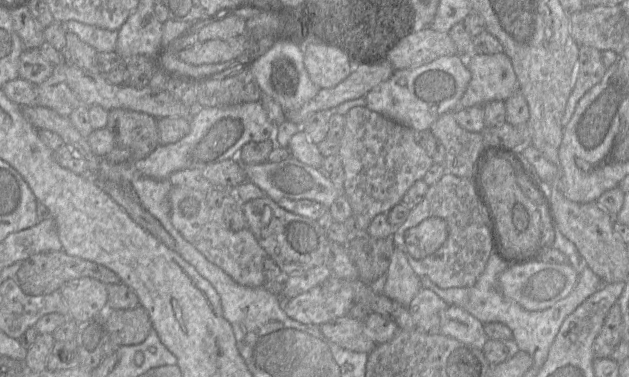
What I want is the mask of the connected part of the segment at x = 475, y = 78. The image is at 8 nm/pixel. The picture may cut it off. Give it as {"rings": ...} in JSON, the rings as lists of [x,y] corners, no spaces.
{"rings":[[[504,52],[493,55],[473,53],[465,60],[471,79],[457,109],[494,100],[506,101],[519,91],[511,60]]]}

